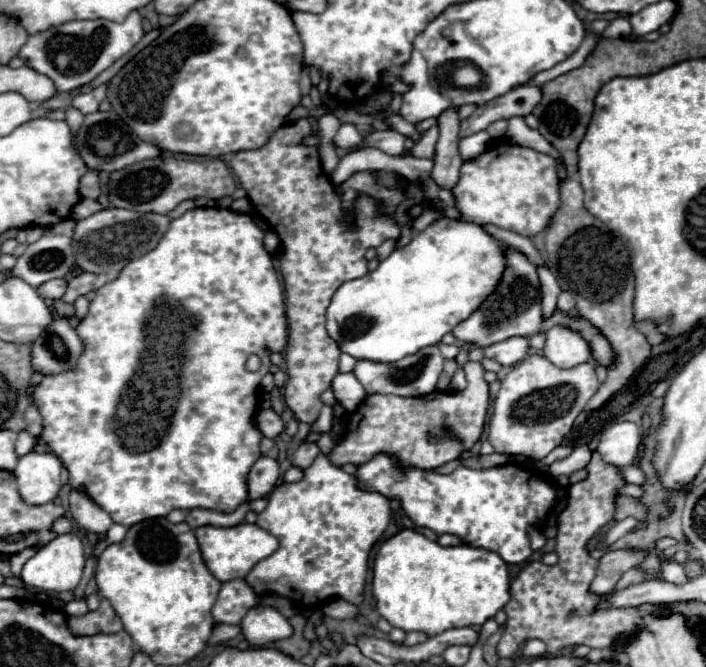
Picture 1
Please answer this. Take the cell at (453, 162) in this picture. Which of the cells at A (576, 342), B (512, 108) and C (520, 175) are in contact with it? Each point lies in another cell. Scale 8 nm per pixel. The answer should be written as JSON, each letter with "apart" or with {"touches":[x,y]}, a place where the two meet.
{"A":"apart","B":{"touches":[458,129]},"C":{"touches":[459,176]}}

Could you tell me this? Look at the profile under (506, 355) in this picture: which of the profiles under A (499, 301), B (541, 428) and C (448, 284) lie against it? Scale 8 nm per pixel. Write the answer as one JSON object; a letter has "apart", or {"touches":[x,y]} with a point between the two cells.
{"A":{"touches":[503,339]},"B":{"touches":[519,361]},"C":"apart"}

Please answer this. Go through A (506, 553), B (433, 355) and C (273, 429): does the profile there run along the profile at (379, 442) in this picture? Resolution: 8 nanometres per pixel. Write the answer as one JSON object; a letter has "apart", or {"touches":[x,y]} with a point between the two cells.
{"A":{"touches":[396,463]},"B":{"touches":[401,395]},"C":"apart"}

